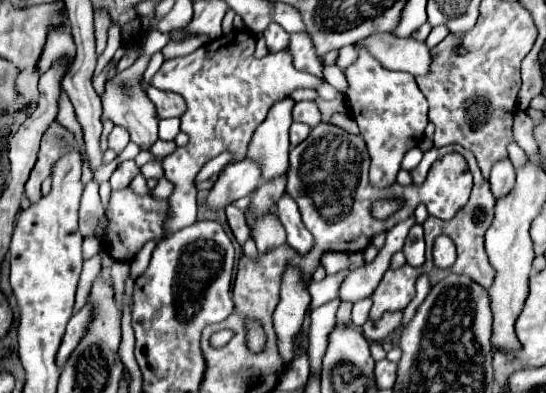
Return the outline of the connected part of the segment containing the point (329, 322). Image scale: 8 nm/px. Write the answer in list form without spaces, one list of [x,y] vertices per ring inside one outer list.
[[[340,299],[328,301],[320,307],[316,307],[310,313],[310,331],[308,331],[308,359],[310,359],[310,375],[318,375],[322,371],[322,357],[328,343],[328,335],[336,325],[336,311],[338,311]]]

